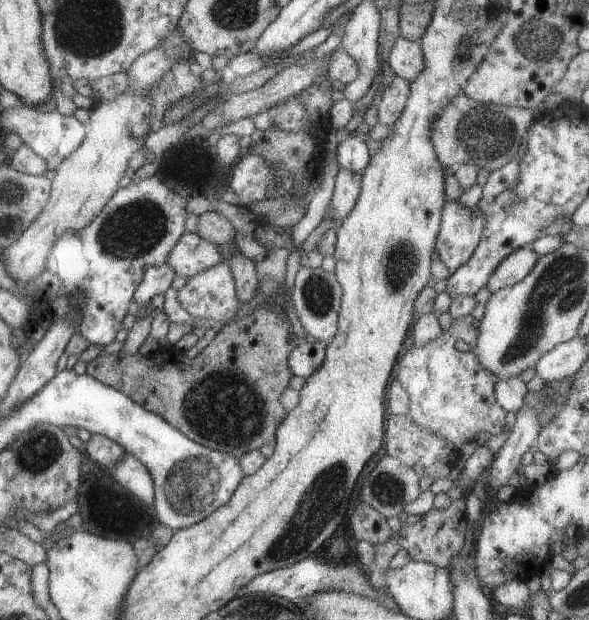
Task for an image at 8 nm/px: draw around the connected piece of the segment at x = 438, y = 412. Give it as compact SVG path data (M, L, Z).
M471 315L451 322L447 330L423 346L413 346L398 359L396 379L407 392L409 406L406 415L417 426L427 428L431 432L445 438L445 441L458 450L461 444L473 441L475 434L498 435L505 428L505 410L497 404L494 395L495 376L487 372L473 354L477 342L477 325Z

